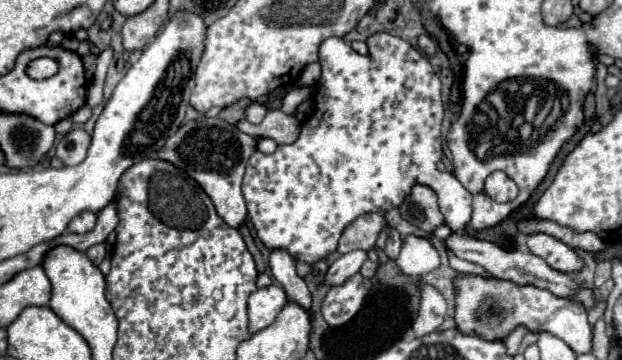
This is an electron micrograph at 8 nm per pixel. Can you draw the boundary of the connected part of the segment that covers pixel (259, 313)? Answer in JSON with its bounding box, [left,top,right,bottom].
[248,284,288,334]

